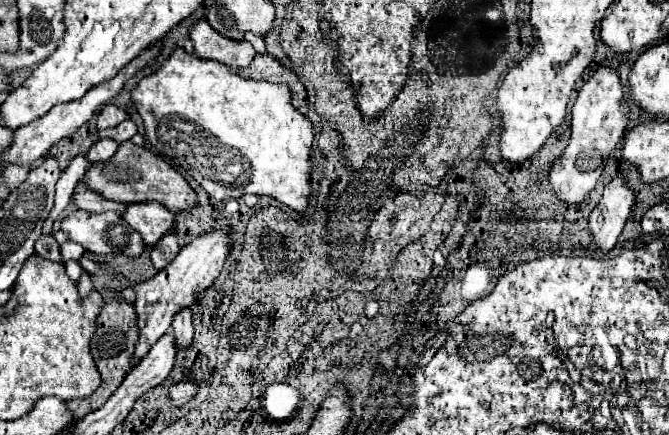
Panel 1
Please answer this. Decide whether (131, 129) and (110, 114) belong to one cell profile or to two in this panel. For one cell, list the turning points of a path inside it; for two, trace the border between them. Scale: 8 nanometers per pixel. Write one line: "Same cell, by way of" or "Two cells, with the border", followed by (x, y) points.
Two cells, with the border (99, 131), (104, 131), (110, 129), (111, 127), (115, 127), (115, 125), (119, 125), (121, 121), (125, 122), (129, 118)

